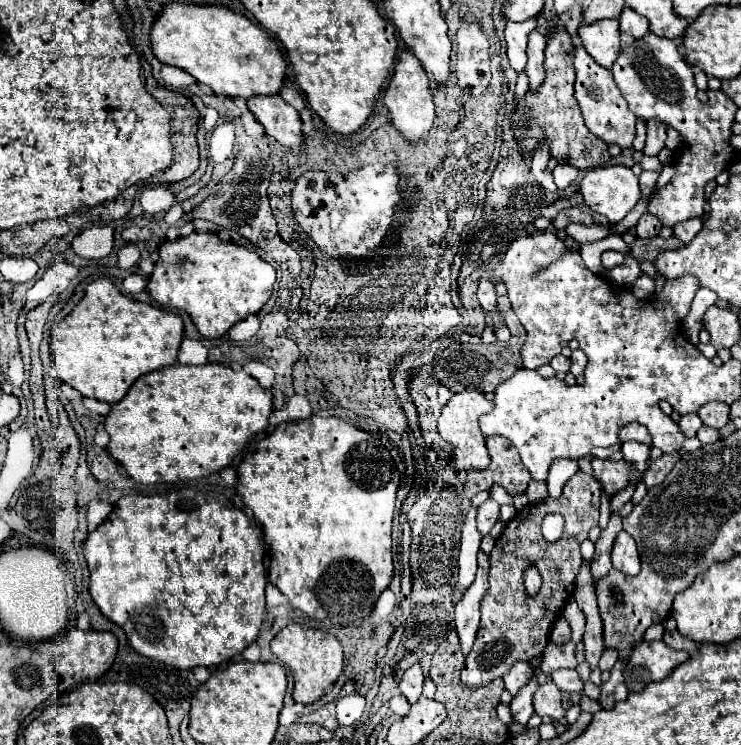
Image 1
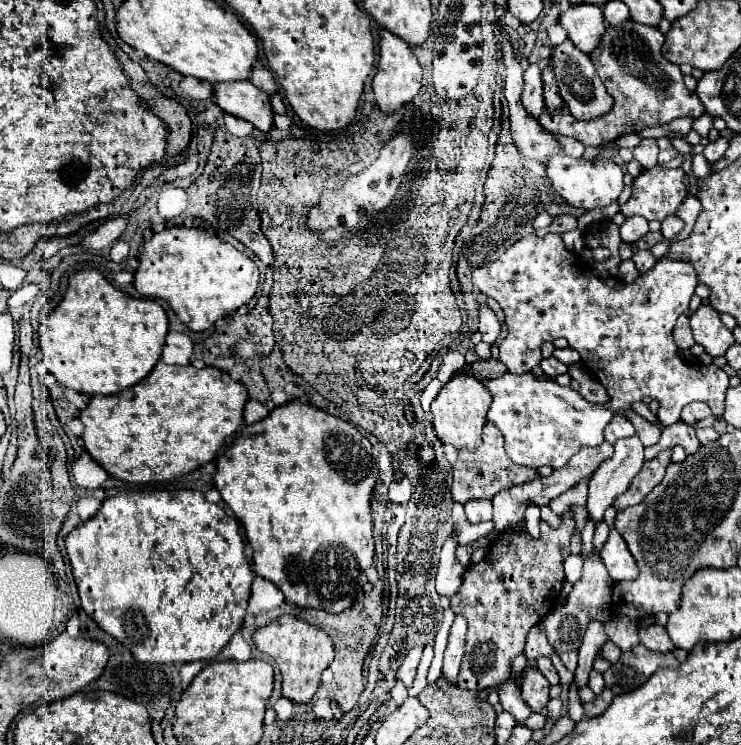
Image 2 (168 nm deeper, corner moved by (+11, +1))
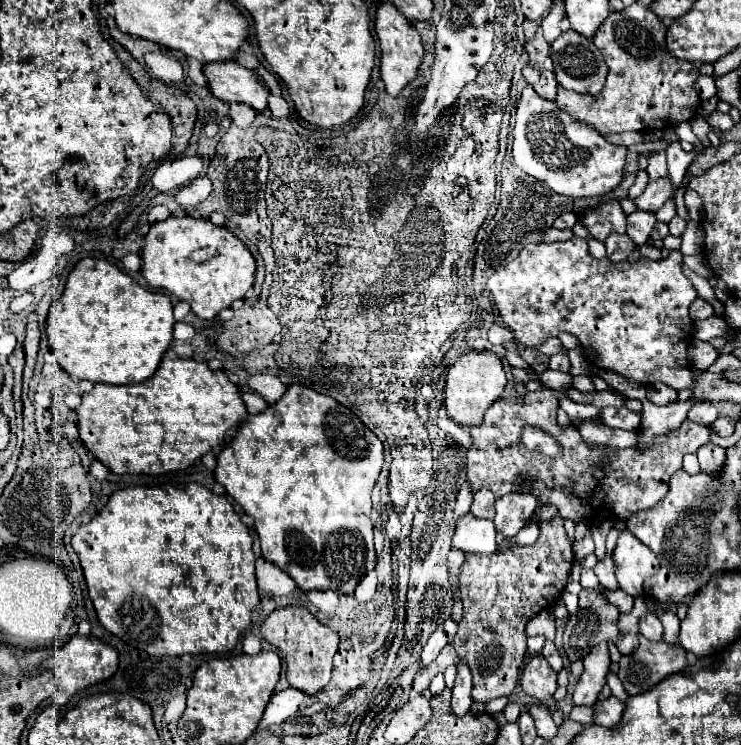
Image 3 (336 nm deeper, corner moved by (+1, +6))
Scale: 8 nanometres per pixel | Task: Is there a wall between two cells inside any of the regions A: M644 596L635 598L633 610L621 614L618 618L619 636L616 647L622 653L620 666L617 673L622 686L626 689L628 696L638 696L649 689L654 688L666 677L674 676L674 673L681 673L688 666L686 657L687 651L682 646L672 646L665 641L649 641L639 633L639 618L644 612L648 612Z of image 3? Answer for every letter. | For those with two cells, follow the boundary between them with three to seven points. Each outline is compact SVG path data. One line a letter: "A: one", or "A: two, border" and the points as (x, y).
A: two, border (639, 635), (637, 649), (622, 656)

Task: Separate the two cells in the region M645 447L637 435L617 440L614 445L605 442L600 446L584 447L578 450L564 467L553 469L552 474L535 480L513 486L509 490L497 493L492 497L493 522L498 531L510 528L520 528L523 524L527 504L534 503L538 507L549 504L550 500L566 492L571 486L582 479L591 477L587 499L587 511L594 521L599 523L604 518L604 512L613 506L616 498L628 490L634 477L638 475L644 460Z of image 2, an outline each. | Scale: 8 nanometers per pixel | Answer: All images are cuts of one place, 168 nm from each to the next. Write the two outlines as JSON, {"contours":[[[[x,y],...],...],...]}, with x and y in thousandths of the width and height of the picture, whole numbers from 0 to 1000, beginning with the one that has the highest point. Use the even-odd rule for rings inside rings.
{"contours":[[[[860,584],[833,591],[827,597],[827,609],[812,619],[806,631],[798,638],[795,647],[795,663],[792,670],[792,686],[802,699],[808,702],[815,695],[815,687],[822,679],[827,679],[831,668],[848,658],[856,640],[861,638],[869,617],[870,600]]],[[[816,592],[810,599],[788,600],[788,603],[780,604],[761,627],[746,630],[745,636],[707,647],[707,650],[692,652],[687,658],[668,663],[663,670],[668,710],[677,713],[688,709],[702,709],[706,703],[711,677],[721,675],[726,681],[741,677],[742,671],[750,668],[750,666],[756,666],[756,663],[764,660],[764,658],[779,650],[779,647],[783,647],[783,644],[798,640],[812,619],[826,612],[827,604],[827,597]]]]}

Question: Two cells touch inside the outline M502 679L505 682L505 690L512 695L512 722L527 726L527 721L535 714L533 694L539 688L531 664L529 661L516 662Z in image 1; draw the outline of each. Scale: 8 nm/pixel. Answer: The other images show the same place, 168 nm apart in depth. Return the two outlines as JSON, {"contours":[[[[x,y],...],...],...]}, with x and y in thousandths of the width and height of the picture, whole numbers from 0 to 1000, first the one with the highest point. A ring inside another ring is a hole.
{"contours":[[[[699,887],[690,895],[690,899],[677,909],[682,915],[682,926],[691,933],[691,937],[700,932],[707,918],[717,913],[719,899],[714,887]]],[[[719,903],[717,913],[713,913],[700,932],[691,937],[688,944],[690,961],[692,970],[711,974],[711,968],[719,962],[722,953],[719,949],[719,932],[727,923],[723,906]]]]}

